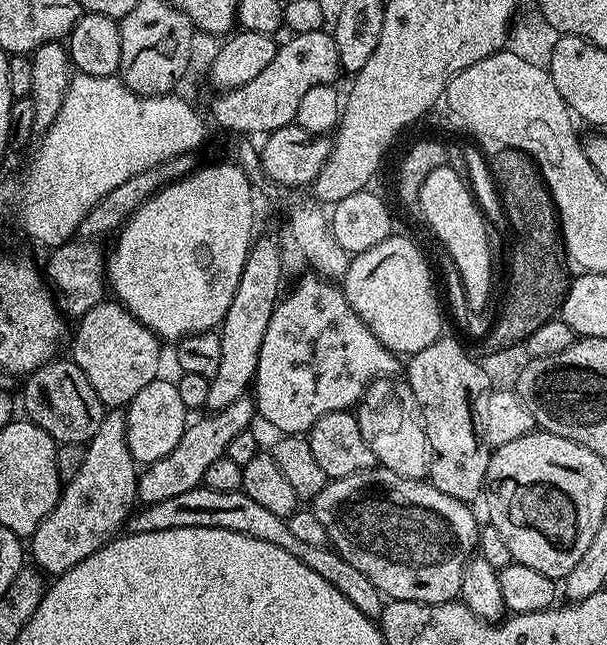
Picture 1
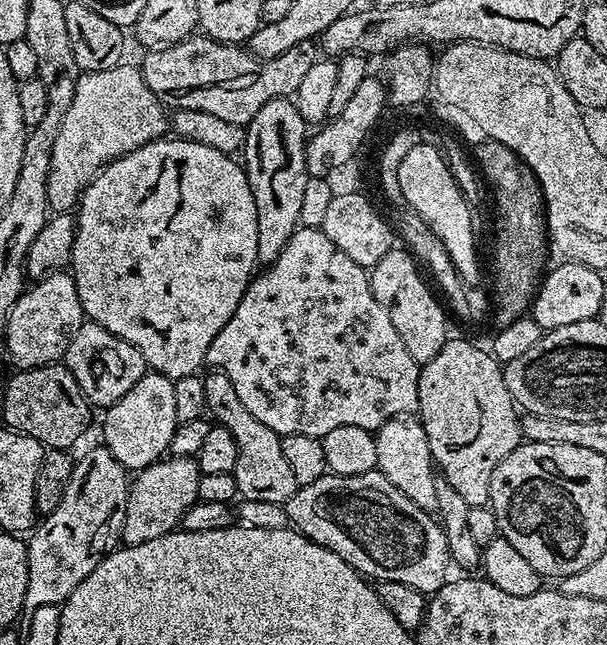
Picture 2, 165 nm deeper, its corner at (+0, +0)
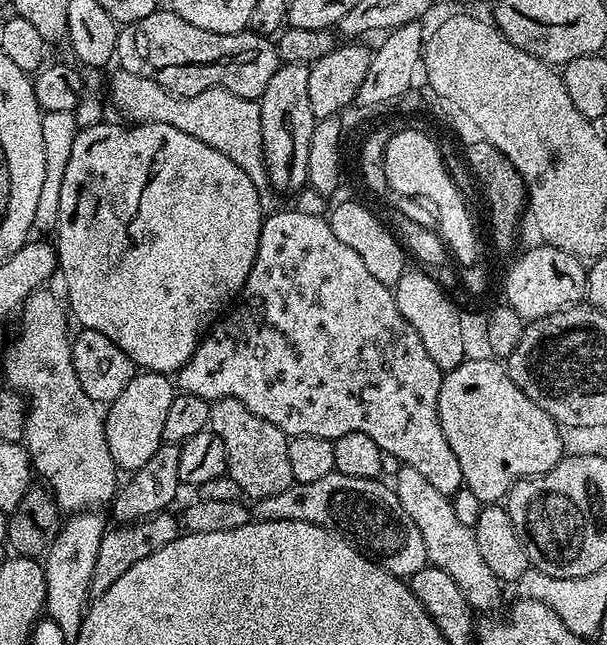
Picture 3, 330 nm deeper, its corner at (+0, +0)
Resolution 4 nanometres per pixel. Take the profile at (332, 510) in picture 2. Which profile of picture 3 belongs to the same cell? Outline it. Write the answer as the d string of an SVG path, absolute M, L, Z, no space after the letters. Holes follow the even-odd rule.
M341 472L326 474L318 482L297 484L293 482L282 494L262 498L251 505L250 512L256 520L293 520L320 524L326 530L336 531L344 540L350 541L366 558L382 566L390 574L407 578L418 574L428 564L426 542L418 534L418 526L410 522L410 514L402 510L395 491L379 479L346 478Z

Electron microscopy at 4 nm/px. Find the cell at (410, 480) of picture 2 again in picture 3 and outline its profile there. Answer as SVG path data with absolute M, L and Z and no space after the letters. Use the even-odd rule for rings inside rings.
M407 466L397 469L394 491L398 502L402 502L402 510L410 514L410 522L418 526L422 542L426 542L428 564L438 570L446 570L446 574L450 574L450 578L454 578L457 583L458 590L462 590L468 605L477 613L495 613L492 611L499 606L500 599L504 596L500 589L503 588L502 581L496 577L494 570L490 570L490 566L486 566L486 561L478 550L475 531L458 522L451 499L446 494L438 494L438 490L434 490L434 486L430 486L430 482L426 482L426 478L418 474L418 470Z

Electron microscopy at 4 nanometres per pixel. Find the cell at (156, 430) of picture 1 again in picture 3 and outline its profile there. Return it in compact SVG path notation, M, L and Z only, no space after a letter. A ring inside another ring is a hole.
M137 371L131 382L107 405L104 416L104 433L110 446L117 469L135 470L154 455L154 450L164 443L162 425L170 411L170 402L174 395L174 384L163 372Z

